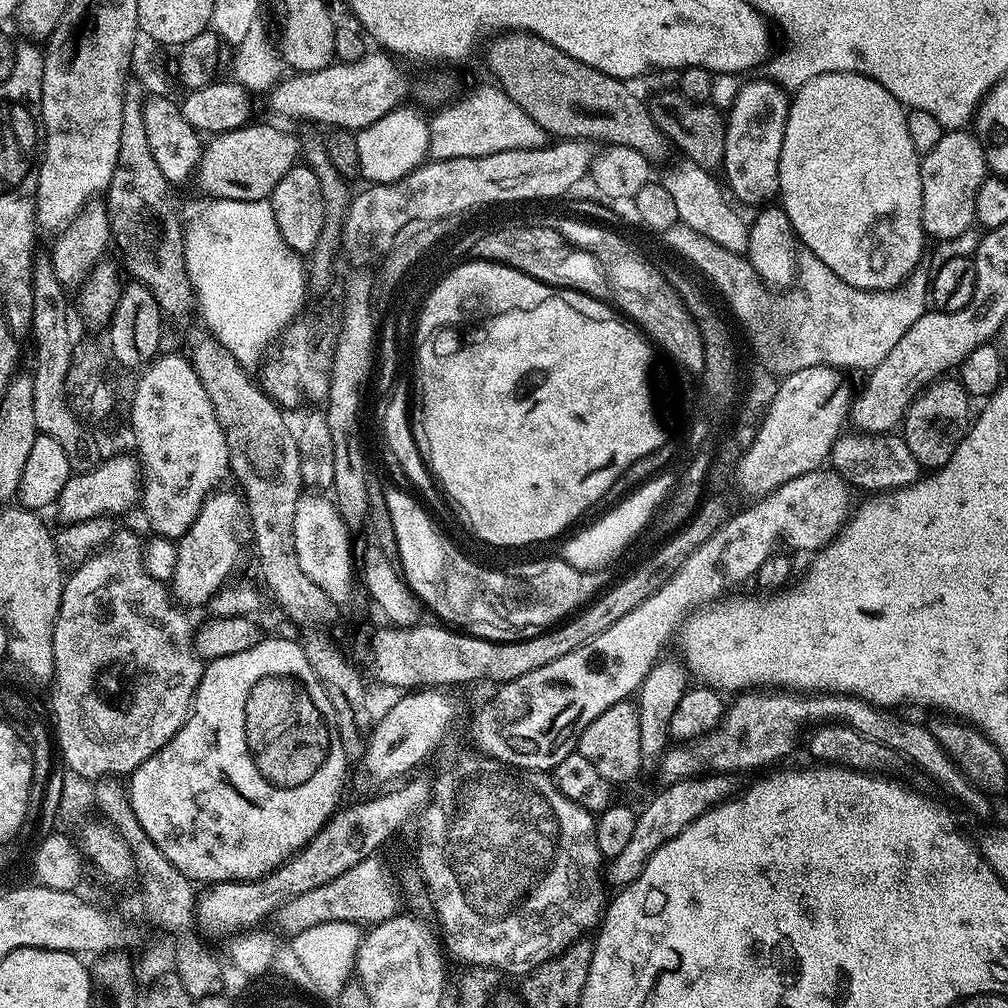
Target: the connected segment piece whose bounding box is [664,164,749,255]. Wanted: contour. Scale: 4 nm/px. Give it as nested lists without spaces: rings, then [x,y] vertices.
[[[685,164],[680,170],[664,180],[665,188],[678,209],[679,221],[687,228],[698,232],[728,251],[745,255],[749,248],[749,223],[728,204],[727,195],[707,169],[693,164]]]

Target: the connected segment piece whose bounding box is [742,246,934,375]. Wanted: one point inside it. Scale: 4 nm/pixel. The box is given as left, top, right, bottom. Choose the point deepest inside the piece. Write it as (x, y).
(831, 323)

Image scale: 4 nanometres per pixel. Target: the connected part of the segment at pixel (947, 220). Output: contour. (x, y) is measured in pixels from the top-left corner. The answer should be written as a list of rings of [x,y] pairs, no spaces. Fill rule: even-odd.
[[[948,130],[943,138],[934,146],[934,150],[923,153],[920,161],[920,177],[922,178],[922,222],[924,231],[936,240],[956,240],[968,227],[973,227],[974,198],[978,194],[978,186],[982,186],[986,175],[984,147],[979,139],[968,130]]]

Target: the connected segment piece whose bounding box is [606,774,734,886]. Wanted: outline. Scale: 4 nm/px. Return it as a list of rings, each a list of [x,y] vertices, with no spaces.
[[[705,774],[691,776],[689,780],[673,780],[664,786],[668,788],[662,789],[644,809],[639,809],[630,843],[607,865],[607,883],[616,884],[615,886],[634,883],[638,874],[646,870],[646,862],[666,841],[677,836],[683,828],[690,826],[690,822],[694,822],[733,795],[732,780],[733,777],[728,774]]]

